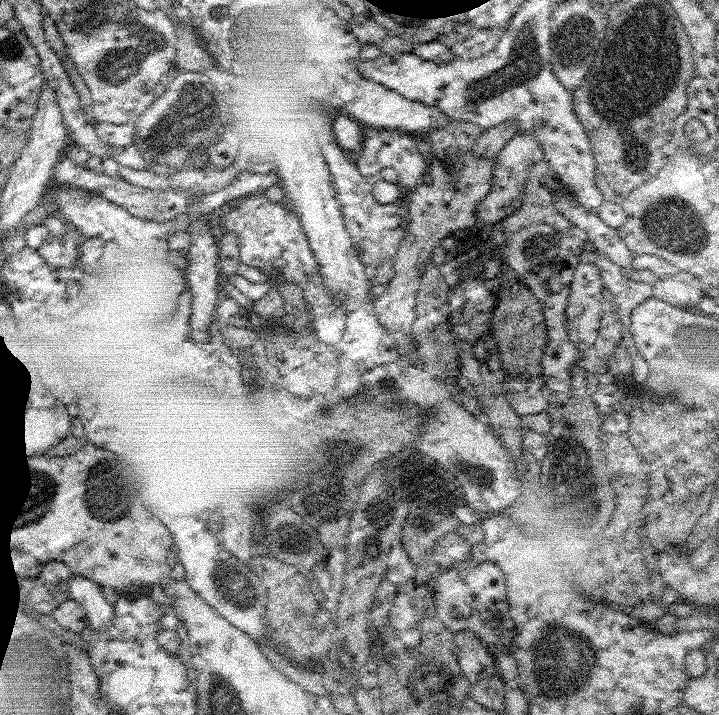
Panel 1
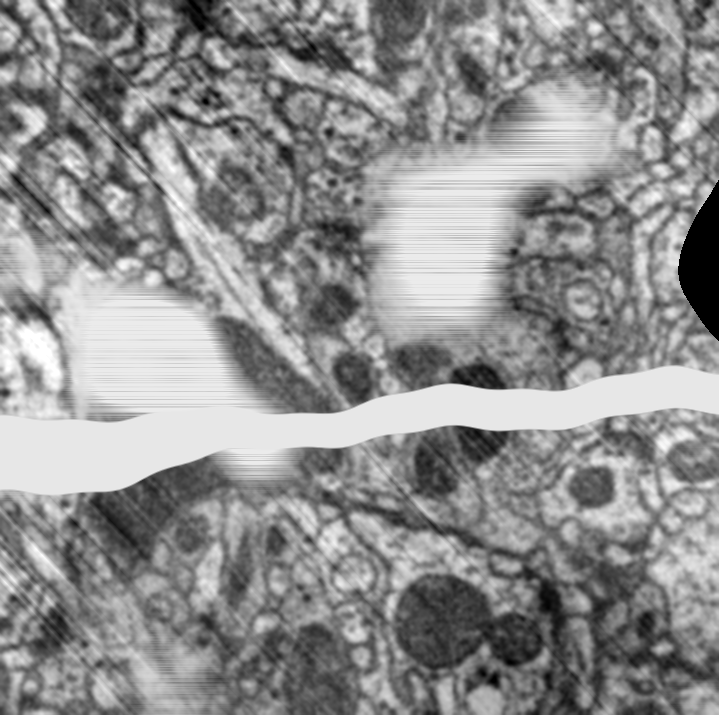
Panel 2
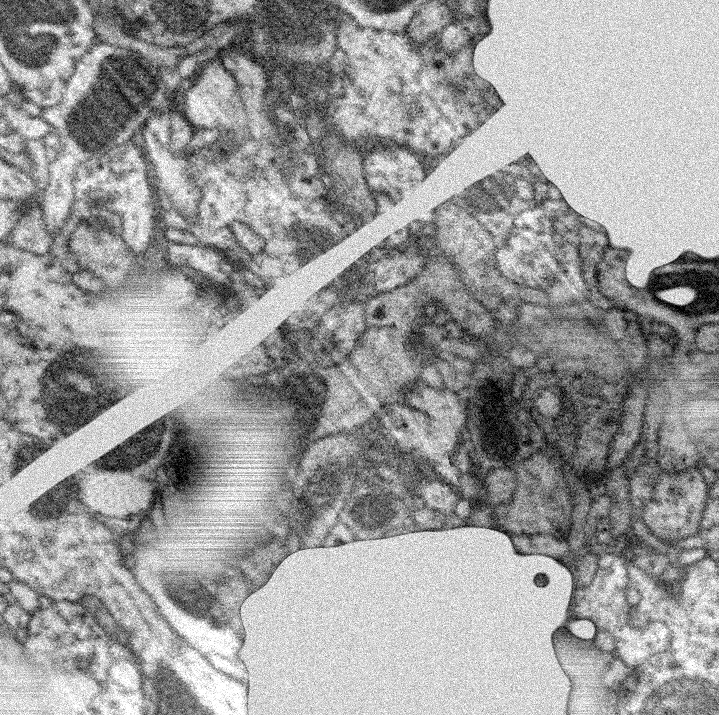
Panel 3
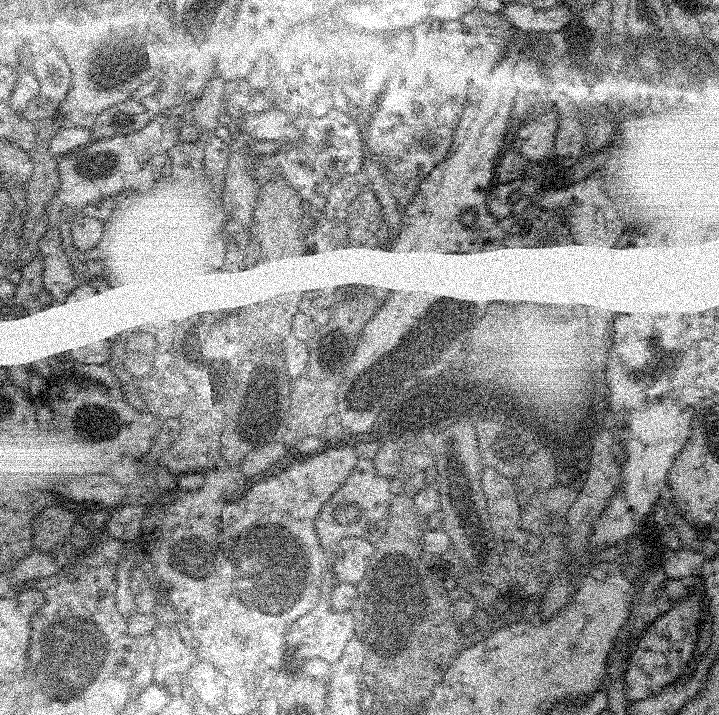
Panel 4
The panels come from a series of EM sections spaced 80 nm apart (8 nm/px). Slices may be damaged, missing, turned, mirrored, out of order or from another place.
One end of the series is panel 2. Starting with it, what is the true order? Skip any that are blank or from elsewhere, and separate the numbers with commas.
2, 4, 1, 3

